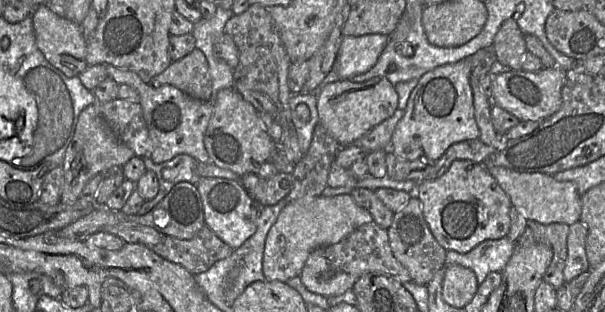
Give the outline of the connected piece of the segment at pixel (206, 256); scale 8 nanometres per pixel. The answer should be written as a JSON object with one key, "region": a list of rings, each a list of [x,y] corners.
{"region":[[[205,224],[191,239],[164,235],[152,251],[196,275],[209,270],[217,261],[228,258],[234,249]]]}

